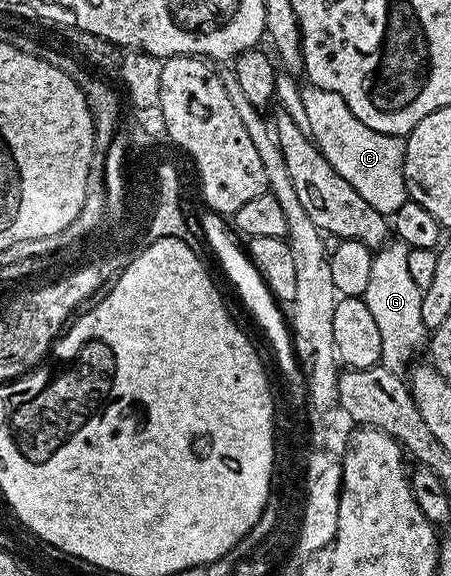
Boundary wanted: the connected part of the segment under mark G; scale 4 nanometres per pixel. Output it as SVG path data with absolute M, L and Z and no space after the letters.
M396 240L390 241L376 251L371 264L371 281L367 283L367 292L363 296L367 308L371 308L371 316L374 317L375 324L379 327L379 336L383 340L381 362L394 372L400 371L402 369L400 366L408 367L414 361L414 359L412 360L413 353L416 350L424 351L427 346L427 331L423 324L423 304L421 303L423 292L419 288L419 284L415 284L414 277L411 276L407 264L409 252L408 246L404 246L402 242Z

